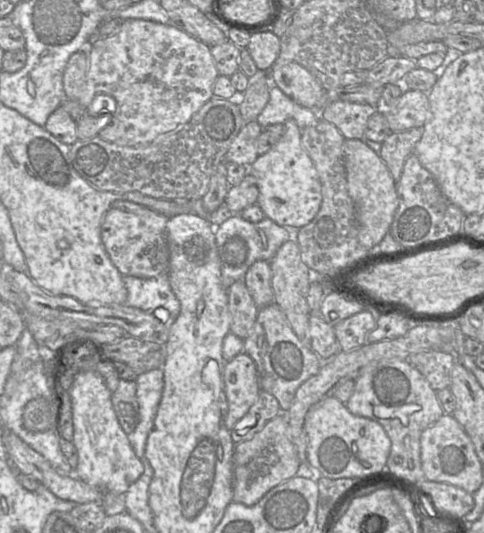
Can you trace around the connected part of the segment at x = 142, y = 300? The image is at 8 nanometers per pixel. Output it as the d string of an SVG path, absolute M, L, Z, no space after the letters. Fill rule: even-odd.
M168 275L153 278L123 276L128 295L126 305L139 308L147 313L159 307L169 312L169 319L177 319L181 305L171 289Z

